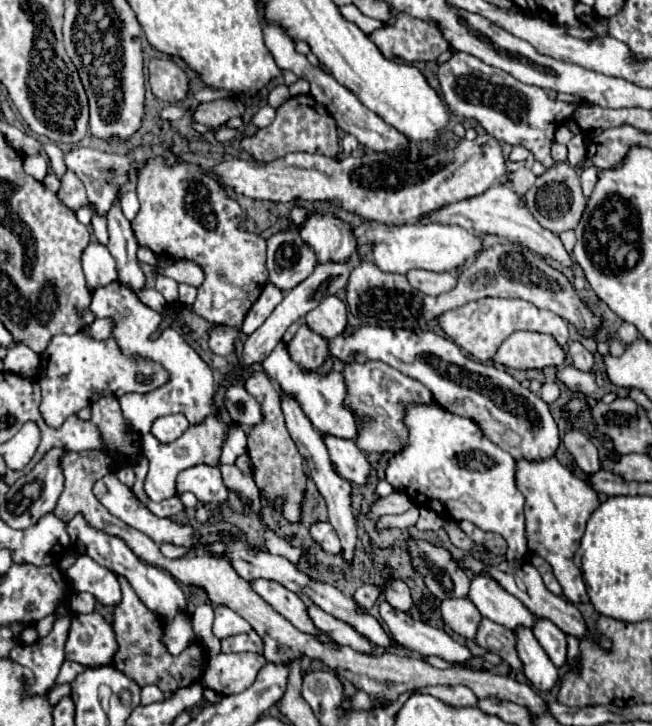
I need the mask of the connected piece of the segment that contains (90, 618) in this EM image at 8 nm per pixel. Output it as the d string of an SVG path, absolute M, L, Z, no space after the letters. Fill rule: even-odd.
M98 613L74 615L66 641L66 659L84 667L110 665L118 641L112 625Z

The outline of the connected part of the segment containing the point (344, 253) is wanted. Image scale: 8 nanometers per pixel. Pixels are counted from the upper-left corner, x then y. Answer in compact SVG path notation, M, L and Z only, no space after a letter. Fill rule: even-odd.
M314 215L300 225L300 237L316 253L318 265L328 261L348 261L356 251L350 229L350 225L334 217Z

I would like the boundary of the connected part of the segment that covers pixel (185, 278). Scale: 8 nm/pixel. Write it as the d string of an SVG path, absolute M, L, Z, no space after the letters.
M176 261L176 263L172 263L172 265L154 267L154 269L156 269L156 275L170 277L170 279L174 279L176 283L188 283L188 285L200 287L202 281L204 281L202 269L196 267L196 265L190 263L190 261Z

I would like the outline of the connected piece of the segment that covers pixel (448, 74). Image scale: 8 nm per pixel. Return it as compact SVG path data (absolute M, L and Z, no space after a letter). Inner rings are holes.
M456 51L450 61L440 65L438 81L446 103L458 117L476 119L498 141L526 147L534 153L536 161L544 163L548 169L554 165L550 157L554 131L572 117L578 105L550 99L544 89L520 83L502 69L484 65L484 61L480 61L478 57L460 51Z

